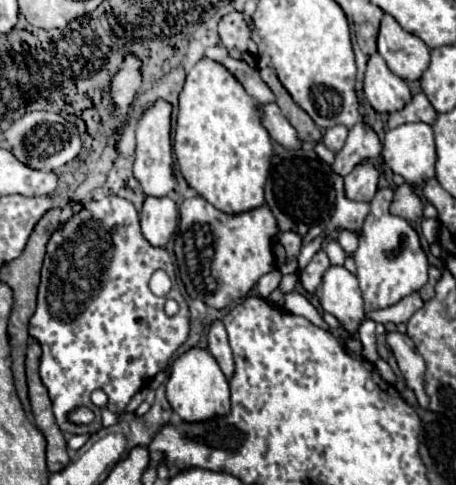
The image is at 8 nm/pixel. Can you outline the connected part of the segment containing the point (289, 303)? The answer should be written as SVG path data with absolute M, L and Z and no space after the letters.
M289 291L289 293L285 293L283 299L285 299L285 309L289 313L295 313L295 315L305 317L305 319L309 319L313 325L317 325L321 329L329 329L329 325L325 323L323 315L309 303L309 299L305 295L295 293L295 291Z

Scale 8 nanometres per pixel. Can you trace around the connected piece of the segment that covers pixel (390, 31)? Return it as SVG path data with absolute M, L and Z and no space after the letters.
M383 15L381 19L377 51L385 59L389 69L407 81L419 79L429 67L427 45L419 37L403 31L391 15Z

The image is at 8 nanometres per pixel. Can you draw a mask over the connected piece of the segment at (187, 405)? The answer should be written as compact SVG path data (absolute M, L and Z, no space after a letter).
M191 347L183 355L179 355L171 365L171 373L165 387L167 401L183 421L205 421L215 415L229 413L229 381L207 349Z

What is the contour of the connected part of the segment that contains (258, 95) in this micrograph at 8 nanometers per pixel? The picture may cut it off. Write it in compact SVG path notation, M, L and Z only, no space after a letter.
M225 57L221 63L229 69L229 73L233 73L233 77L237 77L237 81L243 85L243 89L245 89L255 101L259 101L261 105L275 101L275 95L273 95L273 93L269 91L269 87L261 81L257 69L251 69L245 61L237 61L237 59L231 59L231 57Z

